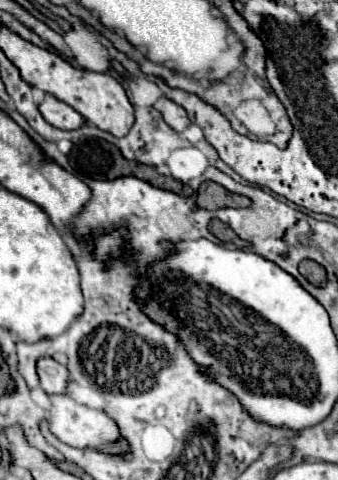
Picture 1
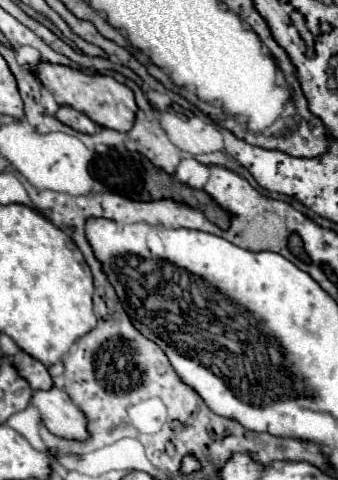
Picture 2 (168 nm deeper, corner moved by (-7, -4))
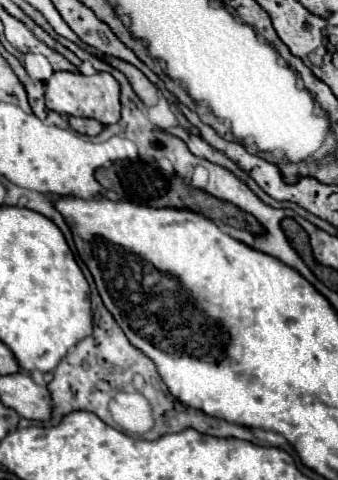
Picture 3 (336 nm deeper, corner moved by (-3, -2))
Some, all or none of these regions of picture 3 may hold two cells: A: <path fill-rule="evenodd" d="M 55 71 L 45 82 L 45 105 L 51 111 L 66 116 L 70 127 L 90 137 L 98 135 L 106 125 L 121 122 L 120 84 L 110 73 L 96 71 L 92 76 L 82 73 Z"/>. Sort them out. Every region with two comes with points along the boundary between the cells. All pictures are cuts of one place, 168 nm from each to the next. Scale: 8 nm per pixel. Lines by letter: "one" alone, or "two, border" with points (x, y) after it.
A: two, border (67, 118), (70, 116), (90, 117), (105, 125)

